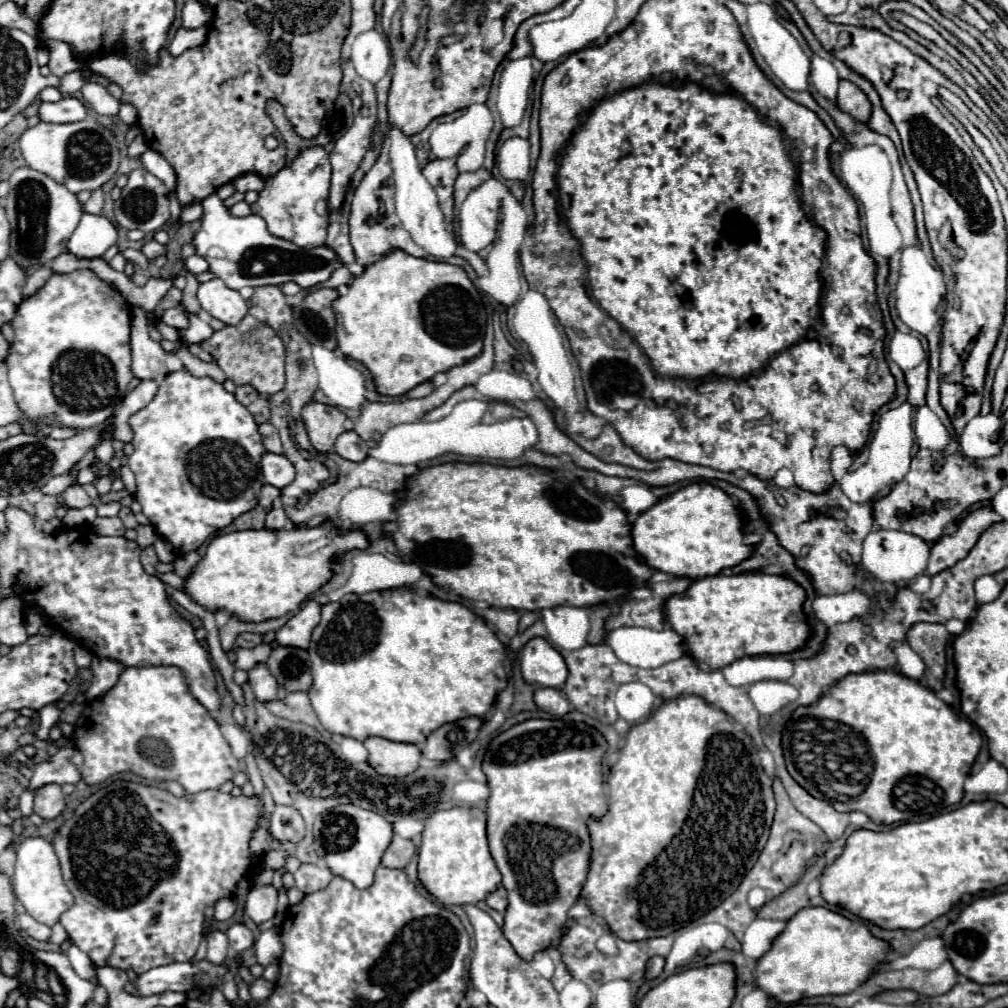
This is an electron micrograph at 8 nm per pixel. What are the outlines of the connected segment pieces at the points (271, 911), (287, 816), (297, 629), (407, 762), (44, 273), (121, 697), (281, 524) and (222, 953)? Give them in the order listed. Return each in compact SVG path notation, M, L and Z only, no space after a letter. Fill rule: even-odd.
M253 886L245 902L245 912L257 925L271 920L277 912L277 890L273 886Z
M275 806L269 826L277 840L289 840L293 844L297 844L307 834L305 820L293 806Z
M307 600L301 610L289 618L289 622L277 630L277 644L291 646L291 648L307 648L311 640L313 628L319 624L321 618L321 604L315 600Z
M367 738L365 748L369 750L369 764L385 776L407 776L415 772L421 762L421 750L417 744L393 742L385 738Z
M45 266L37 268L37 270L27 278L27 284L25 284L25 288L23 288L23 298L29 298L31 294L35 294L35 292L47 282L49 276L51 276L51 270L49 270L49 268L45 268Z
M177 666L125 668L111 690L83 706L83 712L75 722L73 742L75 748L83 754L83 766L79 772L83 782L89 786L103 784L105 780L123 772L131 772L151 782L175 780L189 794L197 794L207 788L223 786L239 770L239 760L233 756L219 724L211 718L209 710L191 694L185 682L185 674Z
M273 508L265 516L265 528L267 530L291 530L293 522L285 516L283 508Z
M221 930L211 932L211 934L207 936L207 956L205 956L205 958L207 958L211 964L219 966L219 964L225 964L227 956L229 956L229 944L227 944L225 932L221 932Z

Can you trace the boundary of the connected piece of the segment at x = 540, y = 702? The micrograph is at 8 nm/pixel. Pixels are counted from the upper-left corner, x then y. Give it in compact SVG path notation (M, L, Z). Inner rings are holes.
M535 688L535 704L553 716L565 716L571 712L571 702L555 688Z

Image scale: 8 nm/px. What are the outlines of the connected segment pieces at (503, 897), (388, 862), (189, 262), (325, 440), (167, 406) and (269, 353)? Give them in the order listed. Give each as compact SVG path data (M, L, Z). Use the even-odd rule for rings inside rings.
M499 886L495 892L491 892L491 894L487 896L487 904L489 904L491 908L499 910L499 912L505 912L505 908L507 908L507 892L505 892L505 888Z
M393 836L389 848L385 850L385 854L381 858L381 866L405 868L405 864L413 858L413 854L415 854L415 846L411 840L401 838L401 836Z
M189 256L187 260L185 260L185 268L191 272L191 274L203 274L203 272L207 272L207 264L205 264L205 260L201 260L201 256Z
M311 402L303 408L303 422L311 444L319 452L331 452L339 434L345 432L347 416L335 406Z
M185 368L167 374L159 382L155 398L129 418L129 426L133 428L131 444L135 452L129 456L127 466L137 480L135 500L143 506L143 514L157 534L169 540L177 554L197 550L211 534L257 506L257 496L263 486L261 456L265 448L253 416L249 416L249 410L223 384L213 378L195 378Z
M247 314L237 326L225 326L219 332L213 332L213 336L203 340L199 346L213 356L229 380L233 380L237 386L253 386L261 398L269 398L285 386L285 344L269 324L259 322L251 314Z

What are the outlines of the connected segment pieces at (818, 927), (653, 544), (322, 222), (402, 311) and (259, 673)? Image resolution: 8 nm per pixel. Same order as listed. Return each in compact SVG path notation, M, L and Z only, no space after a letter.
M803 908L787 920L785 930L757 960L755 984L781 1004L793 1004L809 996L851 992L873 976L889 950L889 944L871 936L859 920L849 920L827 908Z
M693 482L679 488L639 514L631 524L631 538L633 548L649 568L691 580L715 576L723 568L733 568L753 554L753 546L741 542L741 518L735 504L723 490L707 482Z
M305 148L301 150L289 166L283 166L273 178L265 180L265 188L259 192L257 202L251 204L251 212L259 214L273 236L285 238L301 248L317 248L325 244L329 218L319 216L315 206L321 198L329 196L329 180L331 180L331 164L325 148Z
M391 250L381 260L365 266L365 272L355 276L347 292L333 302L333 312L337 316L337 348L371 372L373 384L383 396L403 396L431 376L479 356L485 334L483 302L465 270L447 262L415 258L401 250Z
M259 664L253 670L249 670L249 682L253 688L255 700L271 702L277 698L277 680L269 676L269 670L265 668L265 664Z

